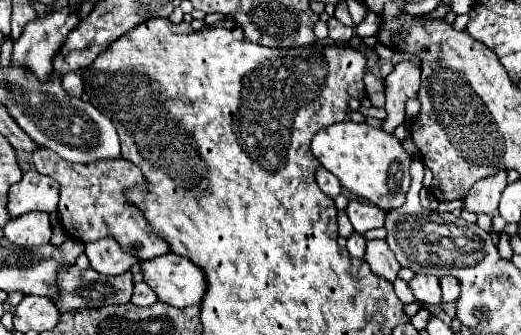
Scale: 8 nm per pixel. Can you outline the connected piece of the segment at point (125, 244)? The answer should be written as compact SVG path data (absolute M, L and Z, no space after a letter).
M37 147L33 151L33 163L39 173L49 175L59 183L57 211L61 217L61 225L69 237L81 243L113 237L125 253L135 255L141 261L169 253L169 245L151 233L151 225L147 225L143 213L135 205L131 205L123 195L127 187L143 181L139 169L131 165L127 159L105 159L83 165L63 161L57 153L51 153L51 149L47 147Z

